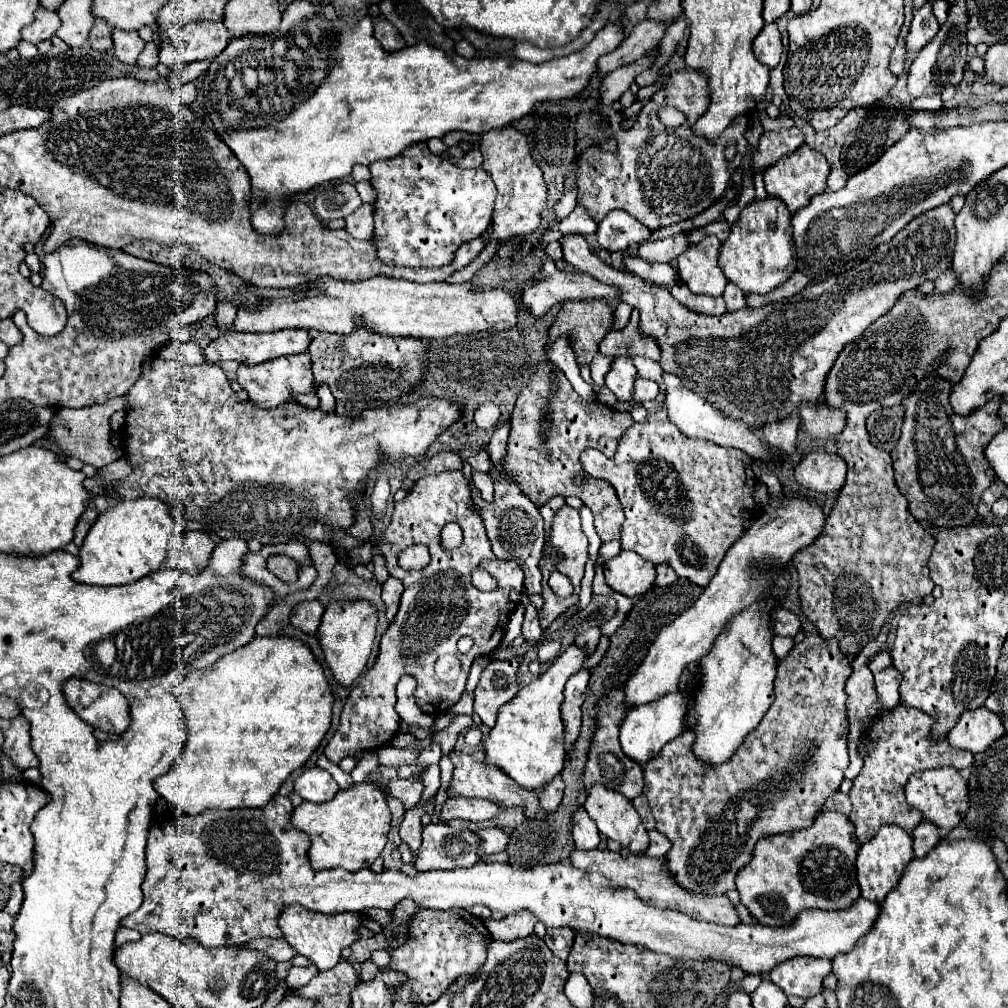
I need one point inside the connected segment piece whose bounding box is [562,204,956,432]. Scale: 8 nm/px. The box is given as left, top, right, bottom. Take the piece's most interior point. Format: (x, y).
(757, 366)

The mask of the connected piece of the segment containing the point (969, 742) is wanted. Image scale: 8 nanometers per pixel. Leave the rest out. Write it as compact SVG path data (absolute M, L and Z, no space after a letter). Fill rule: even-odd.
M982 706L960 716L960 720L948 732L948 744L976 754L990 748L1002 734L1004 728L1000 718L992 710Z

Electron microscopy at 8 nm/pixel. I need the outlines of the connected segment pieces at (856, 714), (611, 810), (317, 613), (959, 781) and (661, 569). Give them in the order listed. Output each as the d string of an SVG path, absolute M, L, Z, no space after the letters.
M852 663L853 672L846 682L845 691L848 692L846 708L848 708L848 720L850 720L850 734L848 734L848 748L850 748L850 766L846 768L846 778L854 780L858 772L862 770L862 760L856 752L858 740L860 740L860 728L864 726L864 720L870 722L878 712L878 695L876 693L873 674L866 666L868 664Z
M596 784L588 792L584 810L598 824L598 830L610 840L620 842L632 854L646 854L650 838L630 800L618 792L606 790L602 784Z
M306 600L306 602L300 602L292 608L292 614L290 614L290 624L304 630L304 632L310 632L314 634L320 626L320 620L322 620L322 612L324 612L324 606L318 602L318 600Z
M938 768L938 770L924 770L910 776L906 784L906 802L910 808L922 812L924 820L938 824L942 832L950 832L962 820L962 814L968 810L968 788L966 780L954 768Z
M666 564L656 566L656 572L658 572L658 576L656 576L654 586L668 586L668 584L672 584L672 582L678 578L676 572L674 572L670 566L666 566Z

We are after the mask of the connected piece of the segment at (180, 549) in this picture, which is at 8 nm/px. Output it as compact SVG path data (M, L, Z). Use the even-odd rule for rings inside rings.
M184 532L182 542L174 546L166 556L162 570L184 570L188 574L198 574L208 564L208 558L214 550L214 542L204 532Z

